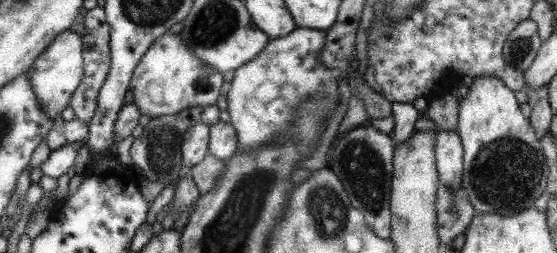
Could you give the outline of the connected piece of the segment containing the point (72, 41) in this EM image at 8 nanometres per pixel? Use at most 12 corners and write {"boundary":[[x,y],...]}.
{"boundary":[[65,30],[26,72],[58,121],[82,84],[81,36]]}

